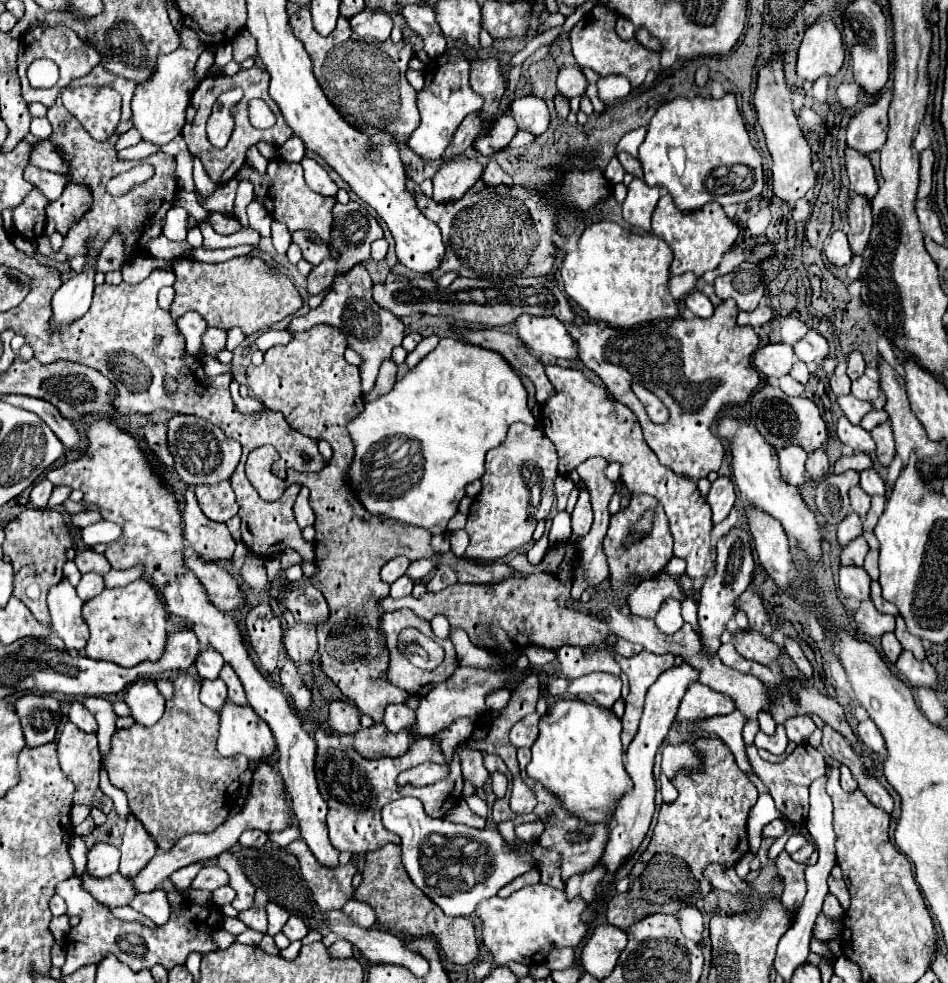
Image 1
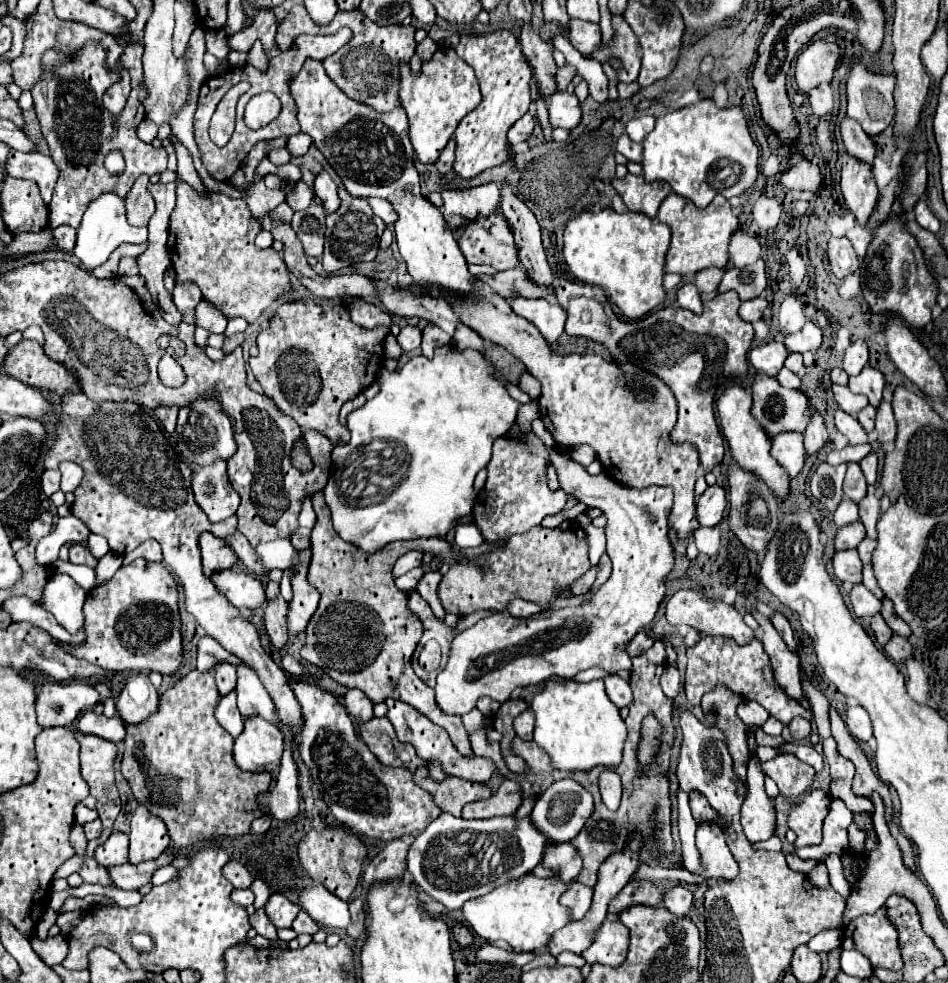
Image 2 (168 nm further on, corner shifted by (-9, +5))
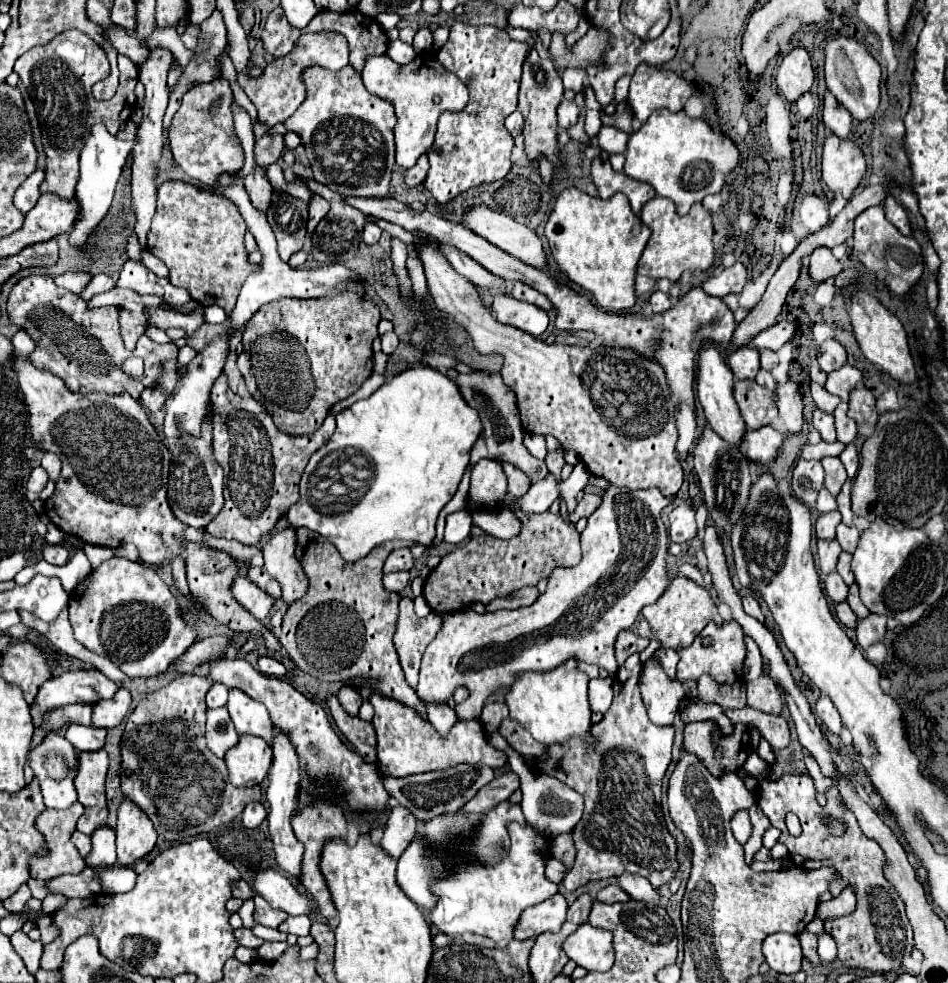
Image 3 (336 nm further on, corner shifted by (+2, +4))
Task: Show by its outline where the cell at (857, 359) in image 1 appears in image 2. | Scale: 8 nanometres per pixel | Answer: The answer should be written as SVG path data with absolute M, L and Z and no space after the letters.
M856 340L852 342L846 352L844 352L844 360L842 360L842 370L850 376L860 374L860 370L868 364L868 346L864 340Z

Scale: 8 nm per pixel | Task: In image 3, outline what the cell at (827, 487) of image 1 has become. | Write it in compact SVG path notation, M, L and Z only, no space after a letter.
M799 459L793 469L793 485L791 485L795 491L795 497L801 499L805 505L813 507L823 487L823 477L825 477L825 471L821 467L821 461Z

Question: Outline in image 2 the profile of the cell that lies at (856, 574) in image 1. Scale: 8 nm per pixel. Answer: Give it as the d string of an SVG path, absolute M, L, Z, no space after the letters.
M840 550L832 558L834 564L834 574L840 582L852 582L860 584L860 574L862 574L862 562L856 554L856 550Z

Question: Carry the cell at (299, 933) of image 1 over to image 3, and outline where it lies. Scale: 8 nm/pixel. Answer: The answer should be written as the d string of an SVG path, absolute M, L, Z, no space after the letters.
M297 915L297 917L287 917L281 925L279 925L279 931L283 933L293 933L293 935L309 935L309 927L311 927L311 921L307 915Z

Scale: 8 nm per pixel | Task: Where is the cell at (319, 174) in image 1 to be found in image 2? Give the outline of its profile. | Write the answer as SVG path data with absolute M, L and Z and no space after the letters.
M324 170L314 180L314 192L322 200L322 206L328 214L336 212L340 208L340 198L338 198L338 192L336 192L336 184Z

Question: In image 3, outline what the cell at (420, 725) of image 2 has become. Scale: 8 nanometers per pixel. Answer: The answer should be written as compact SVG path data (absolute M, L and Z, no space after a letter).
M371 695L371 705L375 709L373 725L377 731L377 757L379 757L379 771L383 775L393 777L407 777L415 773L427 771L445 771L449 767L457 767L459 763L477 765L483 763L491 769L501 769L507 763L507 755L487 743L487 731L483 729L479 719L459 721L447 737L441 737L435 727L421 719L411 707L395 701L385 699L381 695Z

